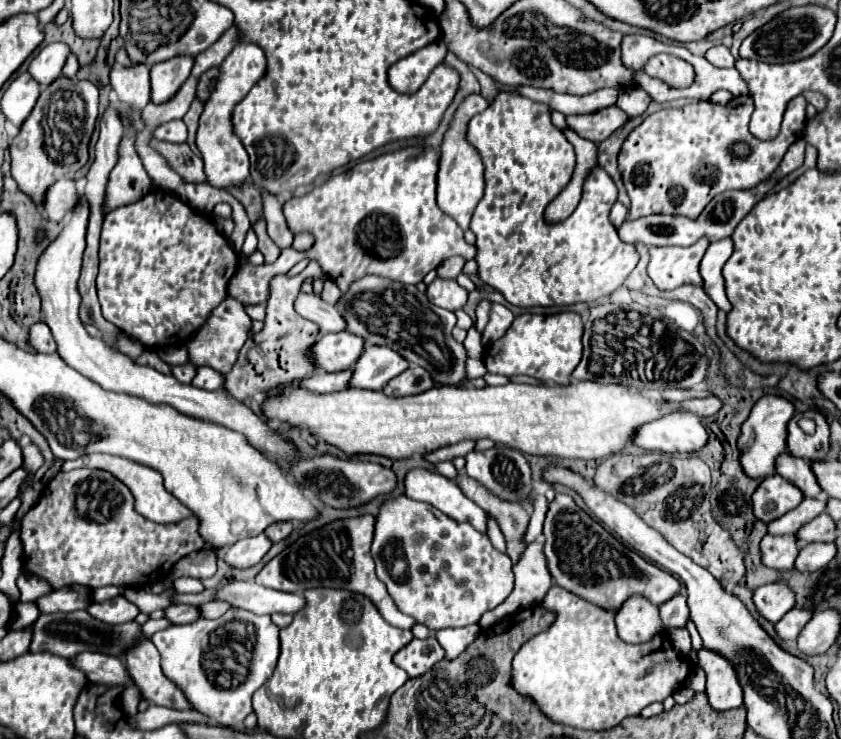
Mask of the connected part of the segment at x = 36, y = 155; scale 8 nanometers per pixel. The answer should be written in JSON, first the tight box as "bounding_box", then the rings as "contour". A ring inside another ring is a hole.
{"bounding_box":[10,74,98,204],"contour":[[[64,74],[42,88],[32,116],[24,120],[20,134],[10,146],[12,178],[22,192],[30,194],[36,204],[58,176],[72,176],[88,160],[88,142],[98,116],[98,88],[90,80],[70,80]]]}

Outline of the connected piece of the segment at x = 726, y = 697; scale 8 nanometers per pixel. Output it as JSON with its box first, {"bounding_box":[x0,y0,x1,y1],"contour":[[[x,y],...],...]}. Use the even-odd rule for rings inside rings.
{"bounding_box":[698,648,742,712],"contour":[[[702,648],[698,652],[699,667],[706,673],[708,704],[722,712],[742,706],[742,688],[732,664],[716,652]]]}

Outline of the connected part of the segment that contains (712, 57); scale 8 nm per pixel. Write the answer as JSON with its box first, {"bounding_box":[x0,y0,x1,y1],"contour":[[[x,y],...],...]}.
{"bounding_box":[706,46,734,68],"contour":[[[712,46],[706,52],[706,60],[718,68],[732,68],[734,66],[734,56],[730,54],[730,48],[726,48],[726,46]]]}

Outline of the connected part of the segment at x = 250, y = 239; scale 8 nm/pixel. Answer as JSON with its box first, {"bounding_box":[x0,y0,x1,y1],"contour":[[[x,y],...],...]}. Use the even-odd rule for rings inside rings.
{"bounding_box":[242,228,258,258],"contour":[[[250,228],[248,230],[248,234],[246,234],[246,240],[244,240],[244,246],[242,246],[242,256],[244,258],[248,258],[252,252],[256,252],[256,244],[258,244],[258,240],[256,240],[256,234],[254,234],[254,230]]]}

